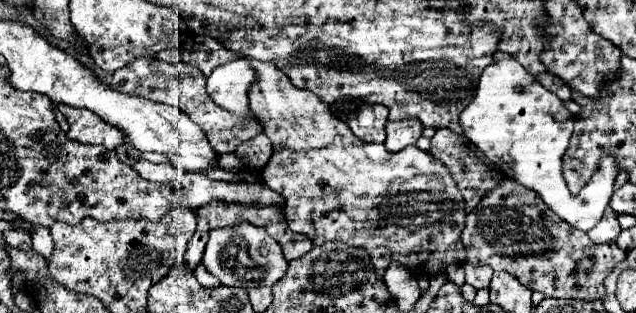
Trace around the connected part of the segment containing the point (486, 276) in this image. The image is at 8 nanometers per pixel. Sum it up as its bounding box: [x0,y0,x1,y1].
[463,264,493,288]

